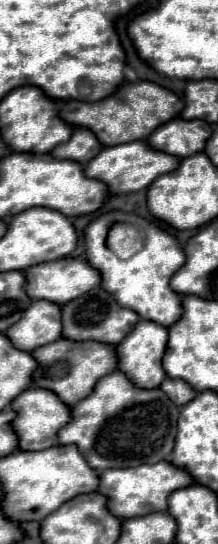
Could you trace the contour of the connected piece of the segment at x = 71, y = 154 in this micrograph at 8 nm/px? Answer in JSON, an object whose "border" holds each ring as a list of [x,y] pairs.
{"border":[[[75,129],[67,143],[59,143],[59,147],[51,149],[51,155],[55,155],[55,159],[75,159],[77,163],[87,165],[101,149],[101,143],[91,131]]]}

